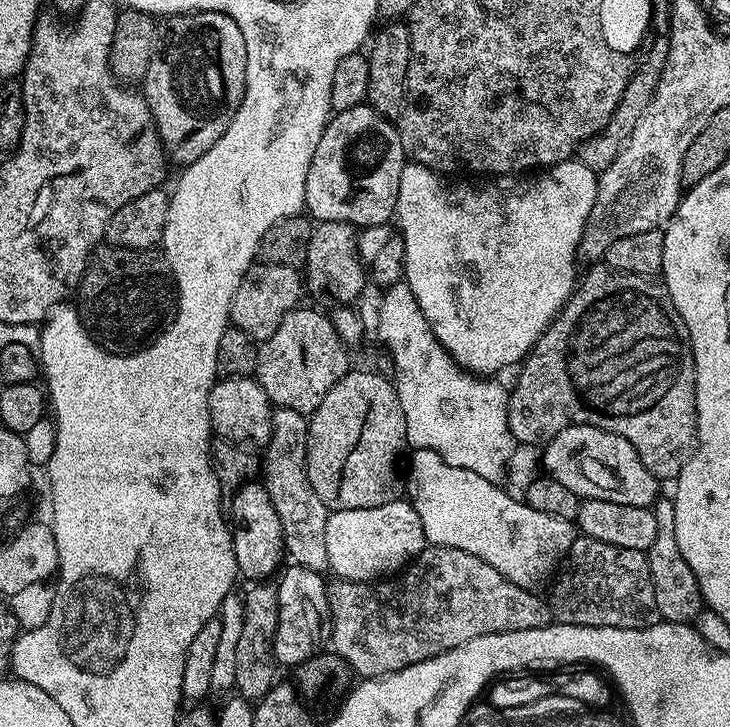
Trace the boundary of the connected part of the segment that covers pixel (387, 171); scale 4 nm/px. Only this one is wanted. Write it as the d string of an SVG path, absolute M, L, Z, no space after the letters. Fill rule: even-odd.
M365 102L354 106L350 110L342 110L335 113L324 126L324 133L314 150L314 158L310 158L310 170L306 170L306 194L304 195L304 207L307 215L313 221L319 222L329 220L330 222L346 222L355 224L357 229L369 228L375 224L387 224L395 217L396 203L398 202L398 181L402 179L402 170L406 163L402 138L400 137L399 127L393 121L387 120L386 117L378 115L373 110L371 104Z

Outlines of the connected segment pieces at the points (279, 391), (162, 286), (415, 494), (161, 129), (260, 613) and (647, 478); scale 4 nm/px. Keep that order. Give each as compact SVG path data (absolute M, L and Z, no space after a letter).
M304 307L292 308L290 314L282 318L282 326L278 326L278 330L274 330L274 334L270 334L270 338L259 345L254 378L262 386L262 390L266 390L269 400L276 408L298 410L298 414L311 417L312 412L318 410L318 402L326 398L330 386L334 386L334 382L338 382L349 372L348 352L350 348L342 338L338 338L338 330L334 330L331 315L323 316L322 313L315 312L312 308Z
M101 246L93 252L92 259L84 271L84 277L80 279L78 311L85 328L95 336L96 343L112 350L117 347L116 340L120 340L121 349L139 350L154 343L176 320L178 285L172 276L172 268L163 255L152 255L156 254L148 250L115 246Z
M418 448L411 454L412 461L406 464L406 496L418 518L422 518L424 539L429 545L466 550L466 554L474 554L482 558L482 562L494 566L494 570L510 578L510 582L529 590L539 589L539 584L552 571L555 573L561 567L572 541L578 535L573 521L554 518L550 514L542 514L542 510L534 510L523 499L516 497L515 500L512 497L515 495L500 484L486 482L486 478L474 474L474 470L446 462L434 450Z
M183 12L181 16L159 21L157 45L142 79L142 91L148 99L164 151L173 165L194 163L226 134L245 90L246 42L242 39L242 30L238 30L238 22L217 12Z
M256 582L244 596L244 617L238 620L238 674L235 691L245 700L255 702L263 698L277 683L278 665L272 652L274 634L278 630L278 590L272 582Z
M575 424L566 426L542 448L542 468L566 490L584 500L622 502L624 506L652 508L658 499L658 481L646 470L642 458L616 432L607 432L598 426Z

